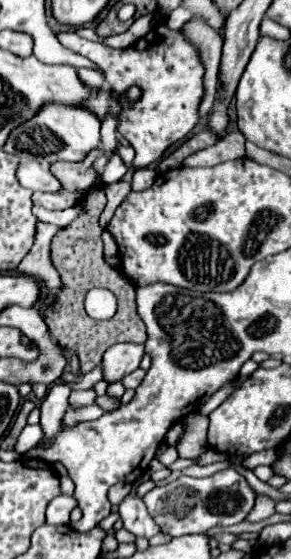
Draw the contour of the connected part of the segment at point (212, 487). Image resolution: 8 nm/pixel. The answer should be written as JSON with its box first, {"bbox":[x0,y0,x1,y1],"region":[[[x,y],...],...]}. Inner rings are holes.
{"bbox":[144,468,254,534],"region":[[[226,468],[208,478],[182,476],[162,488],[152,488],[144,496],[144,504],[148,508],[148,514],[154,518],[154,522],[164,534],[204,534],[216,526],[226,528],[244,522],[250,510],[254,508],[254,490],[242,474],[234,472],[234,468]]]}

